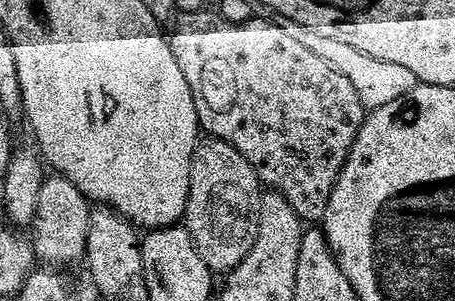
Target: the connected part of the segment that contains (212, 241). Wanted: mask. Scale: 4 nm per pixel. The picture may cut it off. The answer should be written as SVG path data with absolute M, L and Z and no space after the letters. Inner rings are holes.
M207 138L205 141L199 142L198 147L194 150L194 164L190 170L190 196L186 202L184 226L186 230L189 231L192 241L196 245L196 249L200 253L200 257L204 257L204 261L210 266L211 271L215 273L229 273L235 271L244 261L244 257L248 257L248 253L252 253L252 245L256 245L256 233L260 225L260 205L262 204L263 194L264 185L258 179L256 169L237 151L237 149L219 139Z

